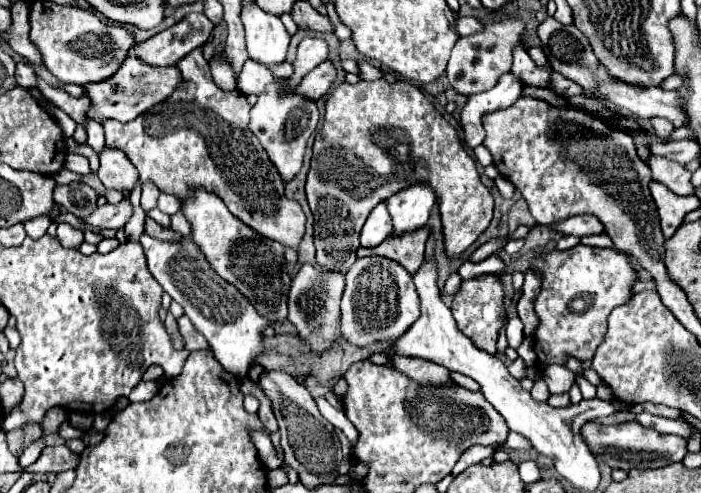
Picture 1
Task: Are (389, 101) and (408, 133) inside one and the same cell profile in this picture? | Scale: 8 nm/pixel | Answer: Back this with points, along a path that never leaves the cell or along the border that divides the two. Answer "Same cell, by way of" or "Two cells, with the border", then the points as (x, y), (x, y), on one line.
Same cell, by way of (383, 121), (405, 134)

